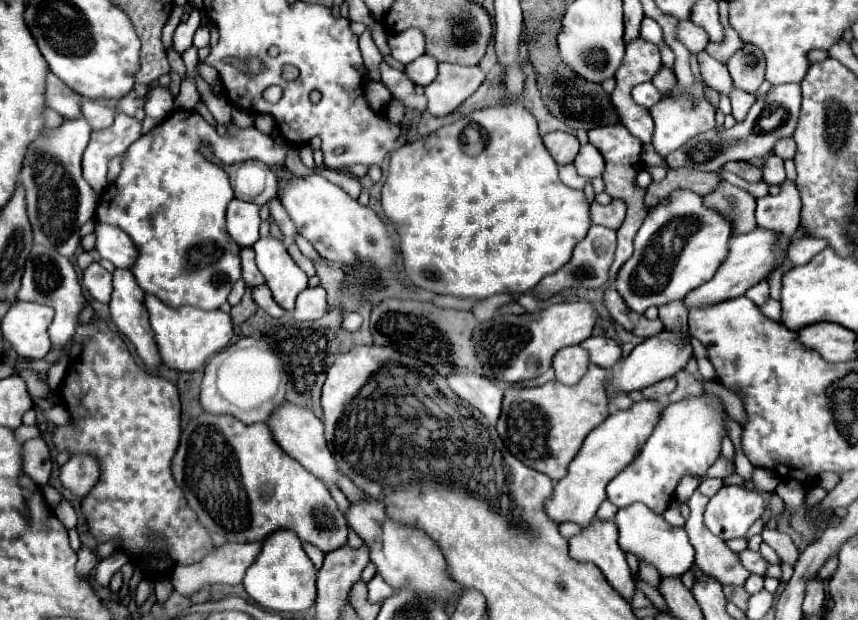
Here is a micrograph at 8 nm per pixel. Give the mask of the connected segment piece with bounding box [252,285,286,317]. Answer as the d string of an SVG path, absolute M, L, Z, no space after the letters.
M266 285L254 287L254 289L252 289L252 297L254 297L256 305L262 307L268 315L272 315L272 317L282 317L282 315L286 315L286 309L282 309L282 307L274 301L274 297L272 297L272 293L270 293L270 289L268 289Z

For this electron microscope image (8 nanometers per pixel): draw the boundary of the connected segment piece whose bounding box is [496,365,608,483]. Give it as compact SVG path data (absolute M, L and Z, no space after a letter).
M590 365L588 373L576 385L548 381L540 387L506 387L502 415L496 423L498 435L506 443L506 449L534 471L548 475L554 483L560 481L566 475L568 465L578 453L584 437L608 417L604 379L606 371Z

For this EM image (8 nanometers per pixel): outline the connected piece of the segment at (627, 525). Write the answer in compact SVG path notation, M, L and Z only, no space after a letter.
M642 503L618 509L614 523L618 527L618 545L624 553L634 553L638 561L644 561L658 569L662 577L680 577L694 565L694 547L682 527L670 525L662 515L656 515Z

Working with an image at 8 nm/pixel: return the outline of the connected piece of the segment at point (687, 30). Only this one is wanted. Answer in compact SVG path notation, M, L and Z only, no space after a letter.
M680 21L676 27L676 39L680 39L690 53L704 51L708 43L708 35L702 27L696 27L692 21Z

